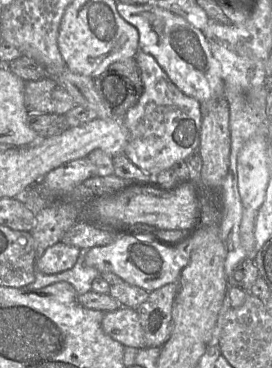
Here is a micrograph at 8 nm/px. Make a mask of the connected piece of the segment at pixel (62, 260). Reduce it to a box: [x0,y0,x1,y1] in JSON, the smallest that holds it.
[36,242,80,274]

